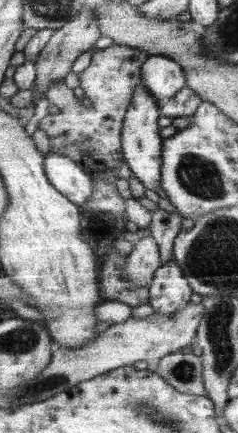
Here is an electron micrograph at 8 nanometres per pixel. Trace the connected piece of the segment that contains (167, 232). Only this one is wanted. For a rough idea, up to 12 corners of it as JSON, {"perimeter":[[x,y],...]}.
{"perimeter":[[157,209],[149,225],[163,263],[172,260],[182,215]]}

